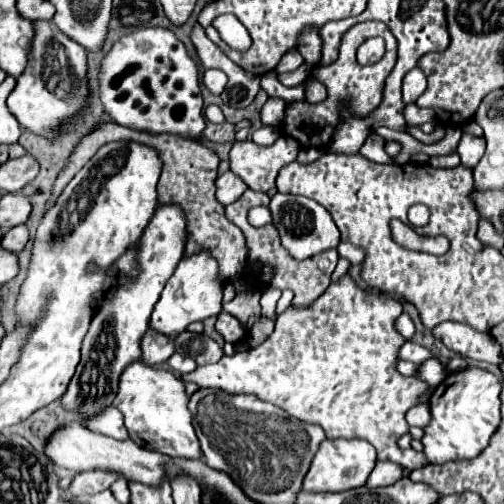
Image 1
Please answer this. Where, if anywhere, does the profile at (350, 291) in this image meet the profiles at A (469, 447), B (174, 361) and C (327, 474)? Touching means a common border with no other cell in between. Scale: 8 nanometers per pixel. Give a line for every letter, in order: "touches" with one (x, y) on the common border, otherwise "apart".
A: touches (431, 396)
B: touches (188, 372)
C: touches (358, 438)

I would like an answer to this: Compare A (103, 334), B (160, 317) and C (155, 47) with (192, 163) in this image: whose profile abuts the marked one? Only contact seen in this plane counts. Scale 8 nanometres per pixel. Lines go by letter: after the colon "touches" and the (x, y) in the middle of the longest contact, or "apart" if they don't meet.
A: touches (186, 221)
B: touches (213, 255)
C: touches (156, 133)

